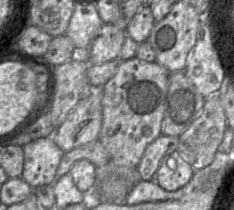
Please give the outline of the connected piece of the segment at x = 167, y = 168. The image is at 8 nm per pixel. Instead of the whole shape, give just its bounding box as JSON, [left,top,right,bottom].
[153,150,194,191]

